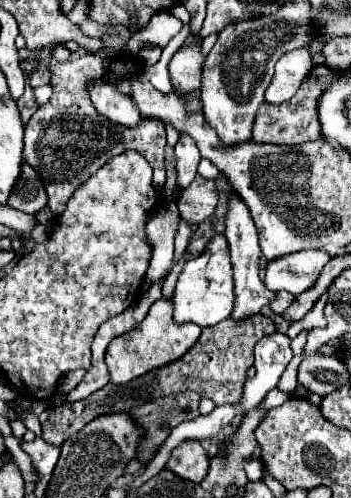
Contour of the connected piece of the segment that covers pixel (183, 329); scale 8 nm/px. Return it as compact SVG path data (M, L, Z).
M157 299L147 317L131 331L127 331L125 335L115 337L105 353L105 365L109 369L109 377L113 385L125 385L127 381L141 377L145 373L149 373L155 367L163 367L175 359L179 359L181 355L185 355L193 343L199 339L201 335L201 327L197 327L195 323L183 323L177 325L173 323L173 299Z

